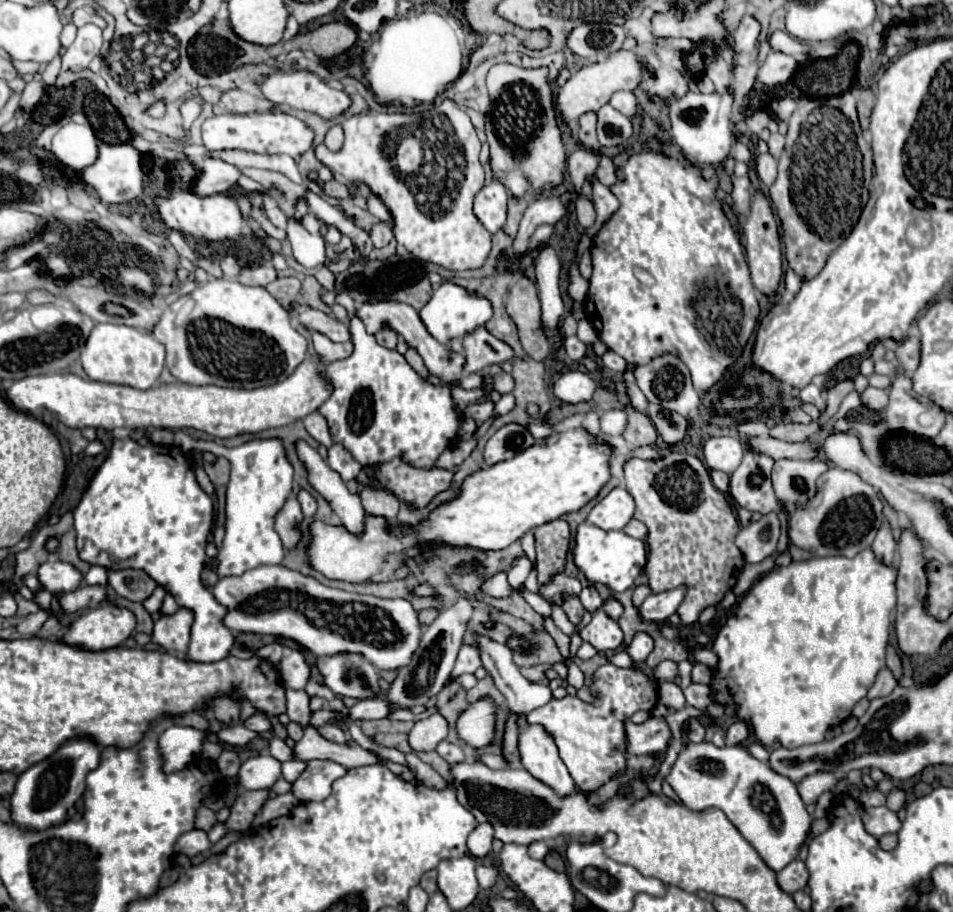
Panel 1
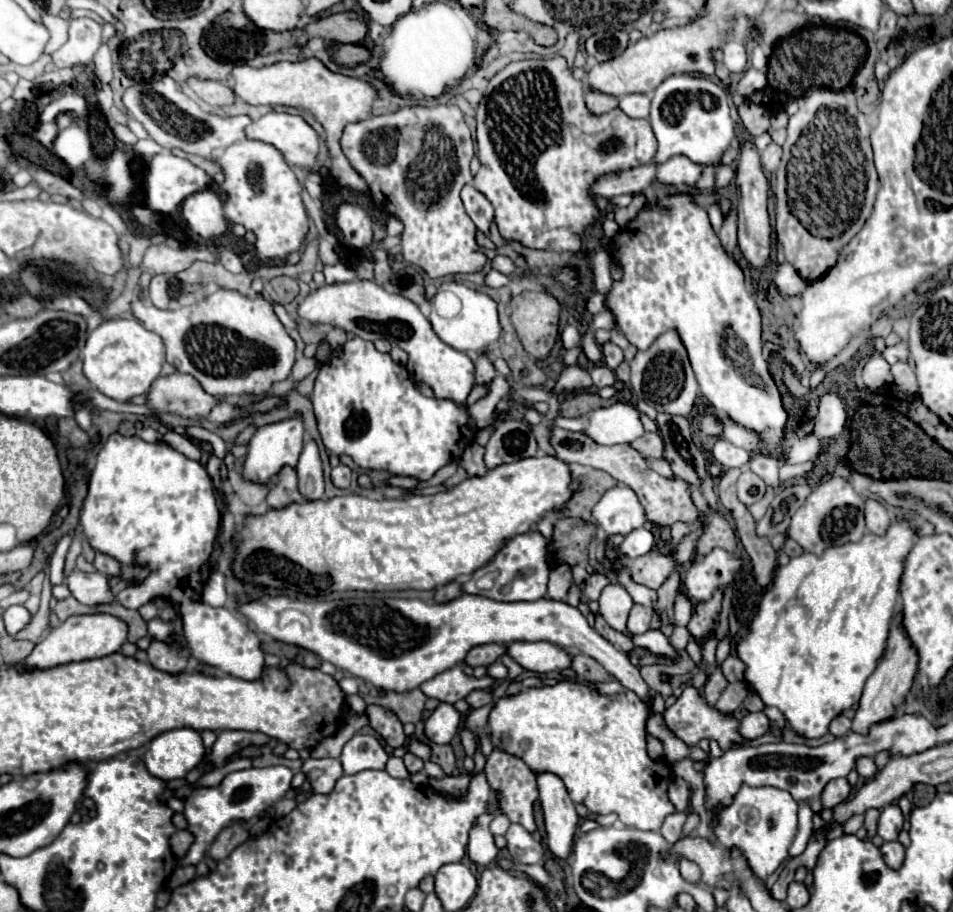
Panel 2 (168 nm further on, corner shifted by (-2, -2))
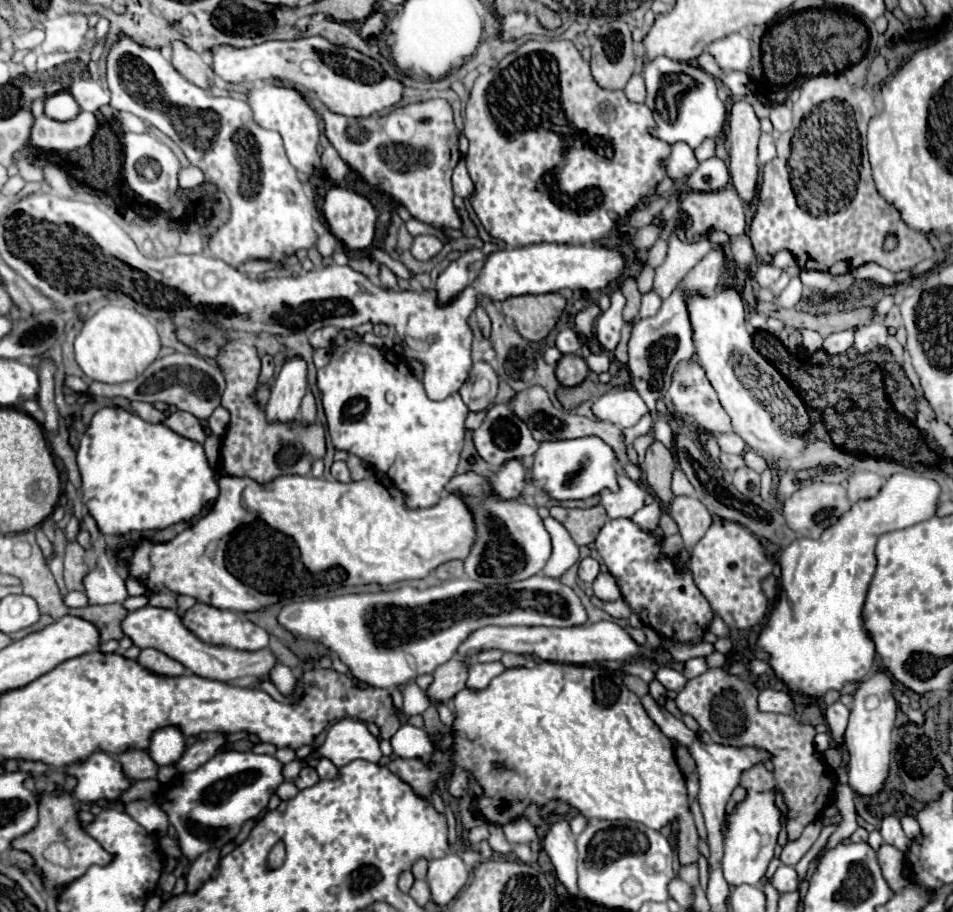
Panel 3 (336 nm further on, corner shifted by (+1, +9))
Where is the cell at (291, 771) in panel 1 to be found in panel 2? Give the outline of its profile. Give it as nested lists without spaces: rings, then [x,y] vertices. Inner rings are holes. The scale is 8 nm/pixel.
[[[266,767],[266,769],[244,769],[244,771],[234,771],[224,777],[224,781],[218,787],[210,789],[196,789],[190,793],[186,799],[184,815],[188,819],[188,831],[196,837],[194,845],[190,851],[180,859],[180,865],[198,865],[202,861],[206,847],[216,839],[216,835],[230,825],[234,819],[244,819],[250,821],[252,817],[258,817],[266,809],[272,807],[274,801],[282,799],[292,781],[294,773],[288,767]]]

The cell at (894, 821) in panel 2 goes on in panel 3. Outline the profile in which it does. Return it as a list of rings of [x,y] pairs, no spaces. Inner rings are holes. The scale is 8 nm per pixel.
[[[885,816],[885,818],[881,820],[879,832],[881,832],[885,844],[891,844],[891,846],[895,846],[895,848],[901,850],[901,852],[907,852],[909,846],[913,844],[913,842],[903,834],[903,828],[901,828],[901,824],[899,824],[899,818],[895,818],[895,816]]]

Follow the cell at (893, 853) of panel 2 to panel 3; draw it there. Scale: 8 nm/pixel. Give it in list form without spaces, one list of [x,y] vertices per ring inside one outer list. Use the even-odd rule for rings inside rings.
[[[883,844],[877,852],[877,858],[879,858],[879,866],[881,866],[883,878],[889,884],[889,888],[893,892],[899,892],[901,888],[905,888],[905,884],[909,882],[909,876],[903,874],[907,868],[905,854],[897,852],[897,848],[893,848],[889,844]]]

